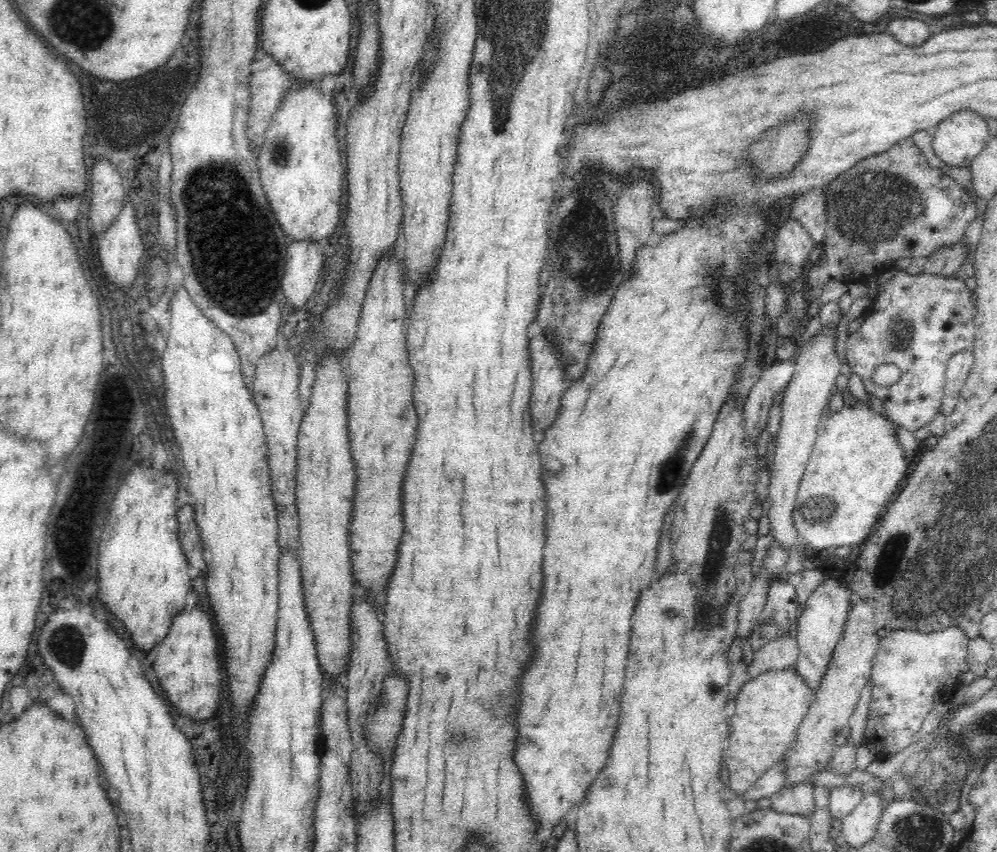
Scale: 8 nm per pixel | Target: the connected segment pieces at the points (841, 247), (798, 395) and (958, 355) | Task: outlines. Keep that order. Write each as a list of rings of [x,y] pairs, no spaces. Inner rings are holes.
[[[911,136],[903,138],[902,141],[896,142],[892,148],[885,150],[881,154],[876,154],[860,160],[856,165],[852,166],[850,170],[846,170],[844,174],[840,174],[840,176],[832,179],[827,184],[826,189],[828,189],[828,194],[826,194],[826,230],[825,239],[822,241],[824,258],[814,262],[814,265],[810,267],[808,274],[804,274],[804,279],[806,279],[806,283],[808,283],[806,297],[808,297],[810,306],[814,309],[816,308],[818,298],[820,298],[825,284],[831,279],[834,278],[847,283],[863,281],[865,278],[872,277],[876,274],[883,276],[885,270],[890,266],[896,265],[896,261],[900,258],[927,257],[936,249],[946,248],[946,246],[954,246],[954,244],[958,244],[958,242],[962,240],[966,228],[968,228],[970,222],[978,216],[976,213],[976,205],[962,206],[962,204],[966,204],[966,202],[972,198],[968,195],[968,192],[962,189],[962,187],[960,187],[960,185],[958,185],[958,183],[952,178],[944,175],[941,169],[930,167],[926,157],[922,151],[918,149],[918,146],[914,143]]]
[[[836,324],[822,327],[818,334],[798,347],[795,357],[795,372],[787,390],[784,391],[781,405],[782,421],[775,440],[775,454],[770,468],[771,483],[769,484],[769,496],[765,510],[770,520],[774,540],[790,551],[790,558],[784,564],[784,570],[788,574],[798,574],[806,570],[802,566],[802,561],[806,559],[806,556],[799,552],[799,548],[804,543],[800,543],[792,514],[799,484],[815,443],[820,418],[828,408],[841,369],[841,360],[838,359],[834,340],[836,340]]]
[[[973,349],[956,352],[947,364],[945,384],[943,390],[943,404],[941,413],[948,416],[957,405],[957,401],[971,372],[974,363]]]

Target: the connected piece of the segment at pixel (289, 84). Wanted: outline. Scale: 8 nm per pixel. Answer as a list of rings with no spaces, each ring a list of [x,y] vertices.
[[[273,62],[268,68],[250,76],[250,110],[246,134],[252,145],[262,146],[265,130],[272,114],[280,106],[282,98],[295,87],[297,80],[286,72],[279,63]]]

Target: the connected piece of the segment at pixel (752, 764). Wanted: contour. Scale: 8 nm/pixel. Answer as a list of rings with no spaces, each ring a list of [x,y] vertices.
[[[795,667],[767,670],[756,678],[748,678],[739,690],[728,718],[730,730],[725,761],[730,789],[739,795],[746,792],[772,764],[785,756],[814,699],[815,690],[806,685]]]

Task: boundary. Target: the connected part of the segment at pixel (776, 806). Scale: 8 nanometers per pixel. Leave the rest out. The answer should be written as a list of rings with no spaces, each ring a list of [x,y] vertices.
[[[812,783],[784,786],[770,796],[770,808],[782,814],[803,814],[810,816],[815,810]]]

